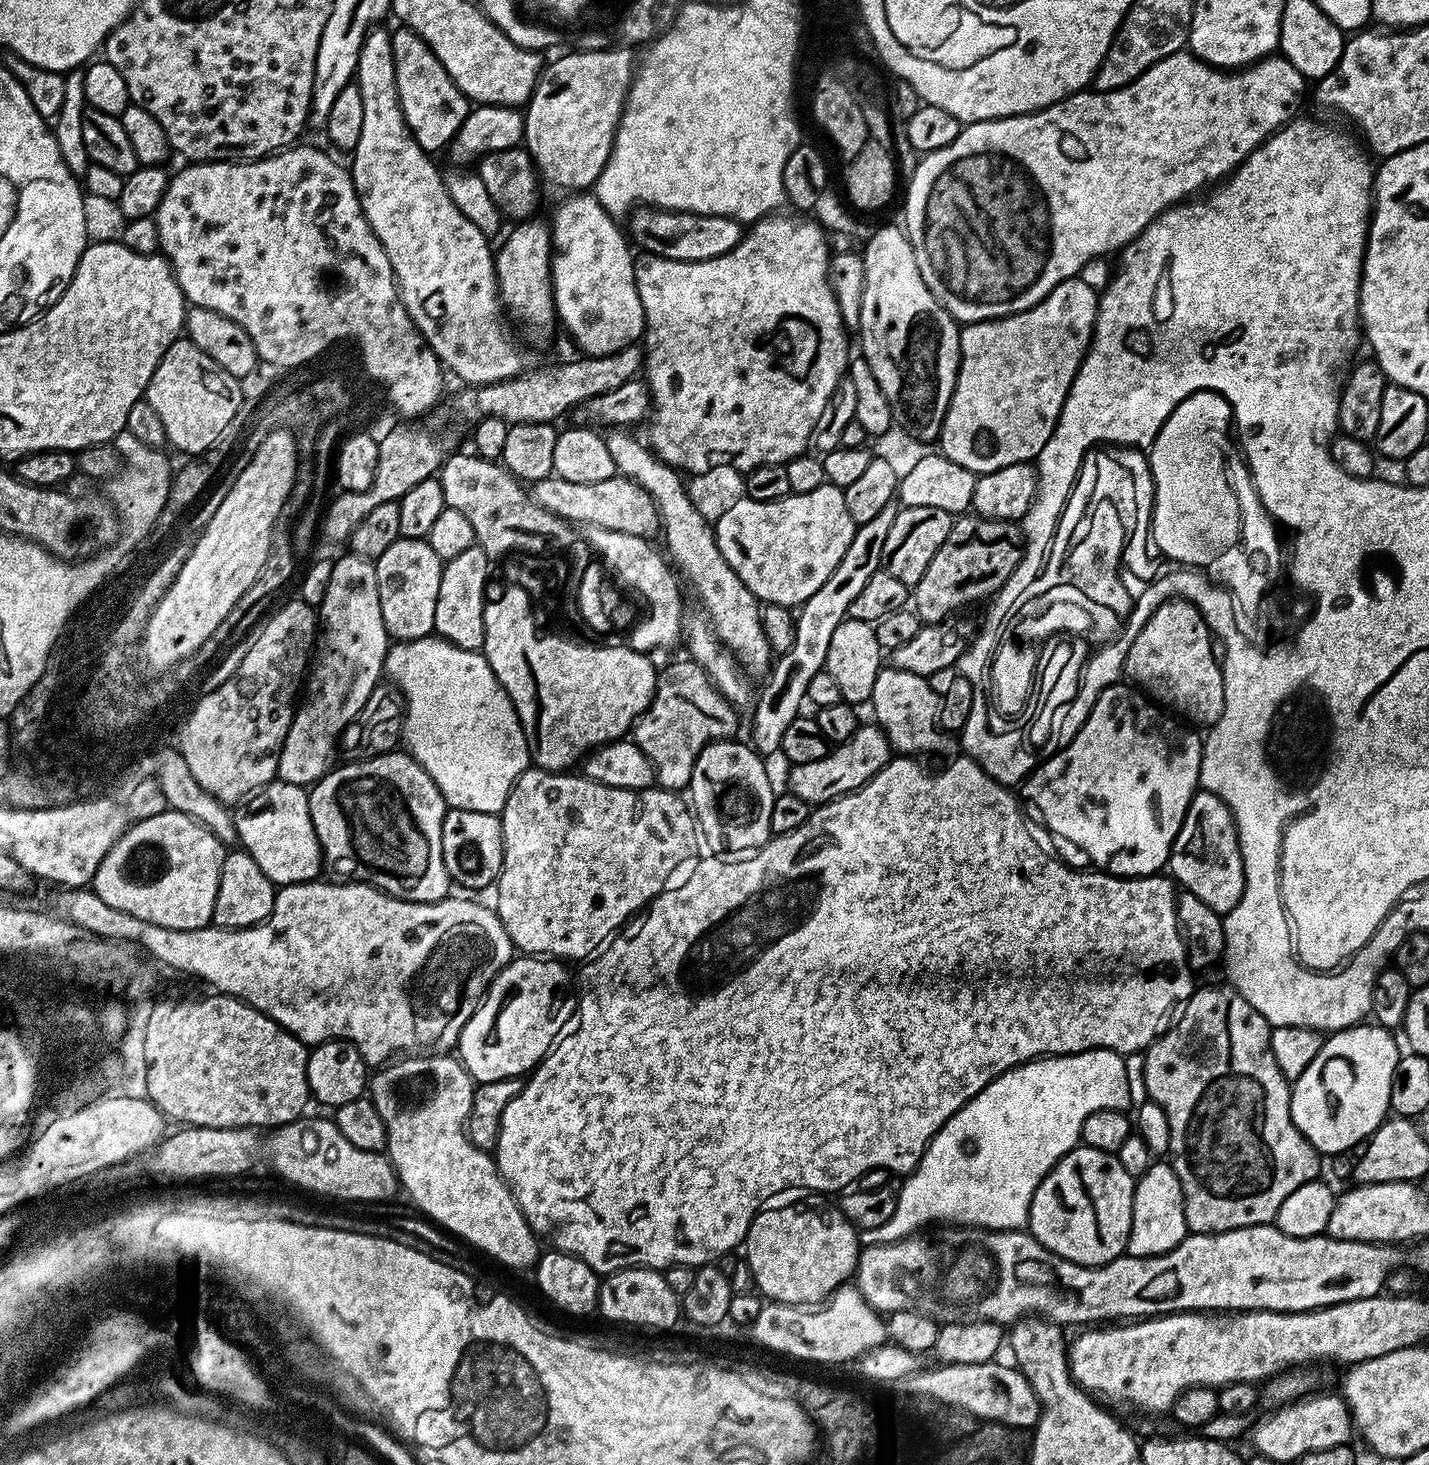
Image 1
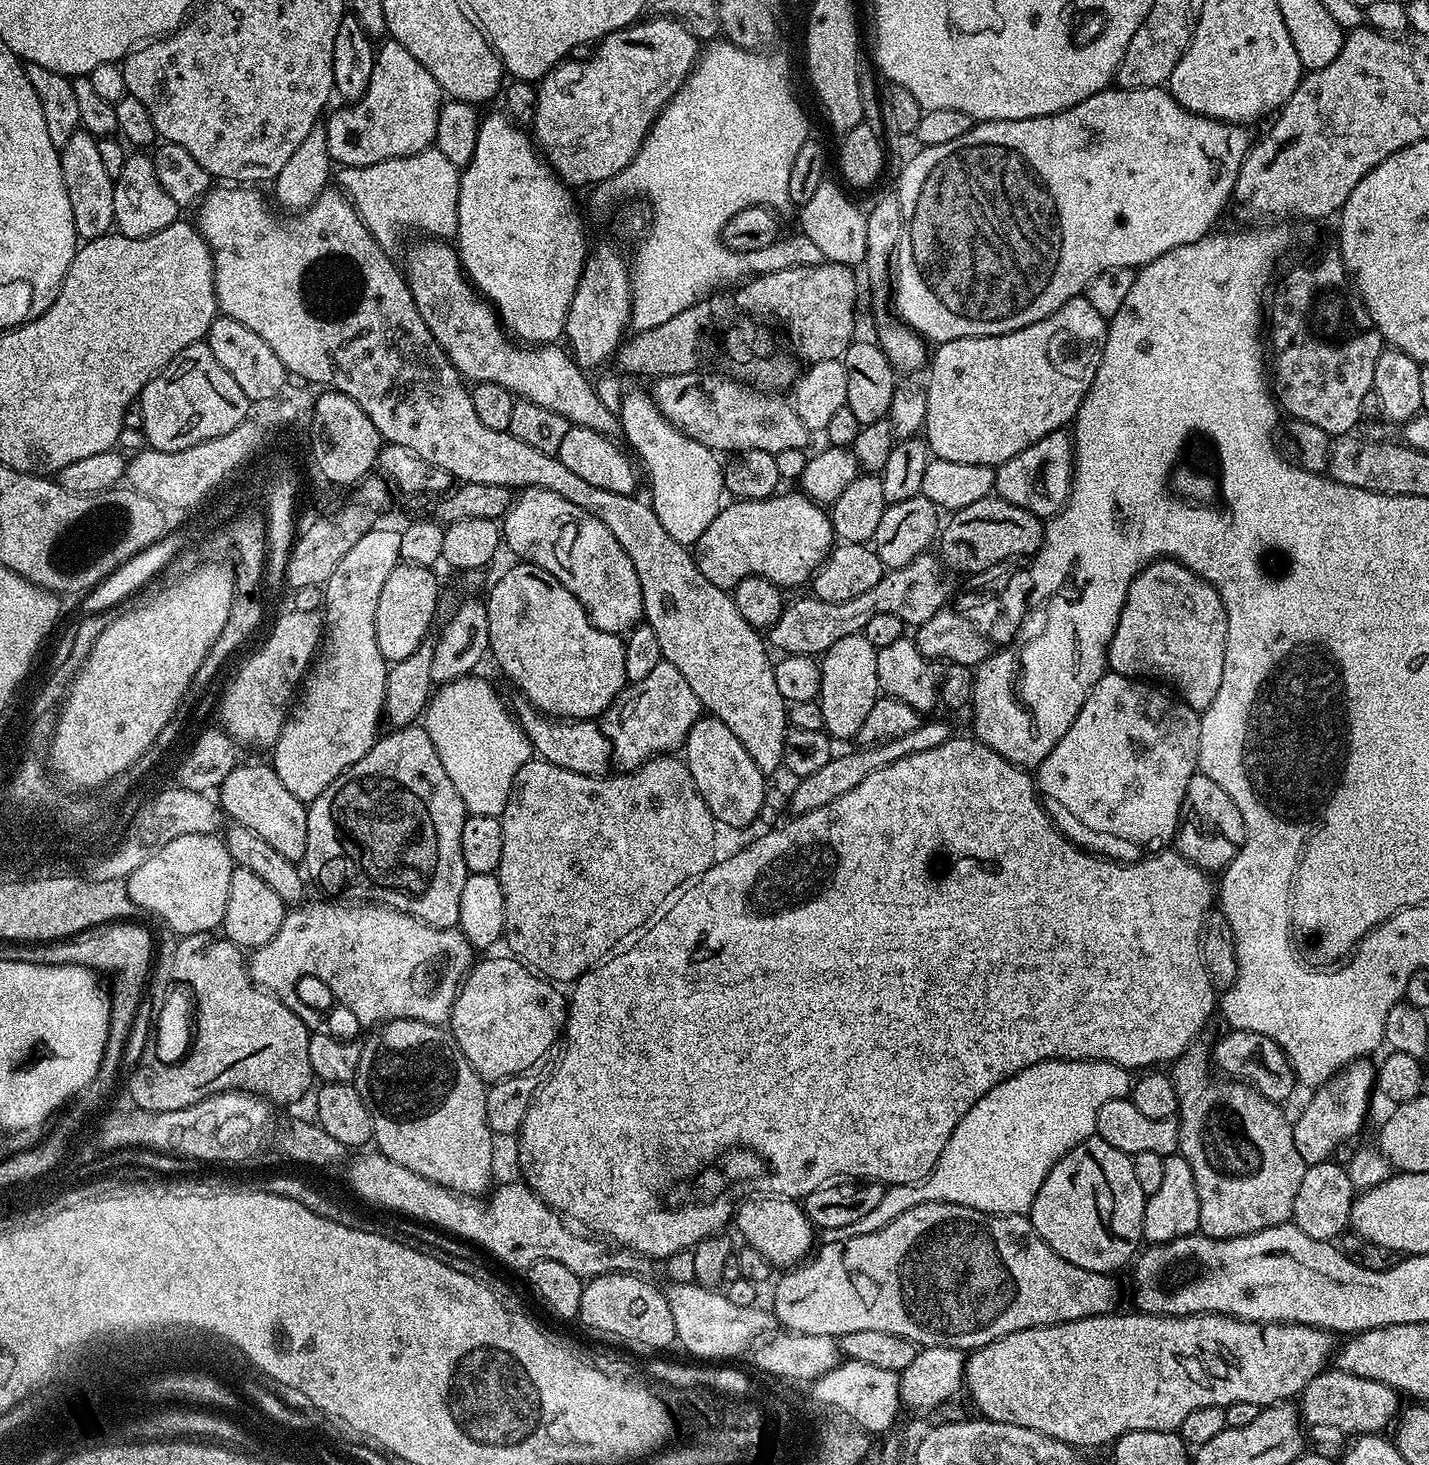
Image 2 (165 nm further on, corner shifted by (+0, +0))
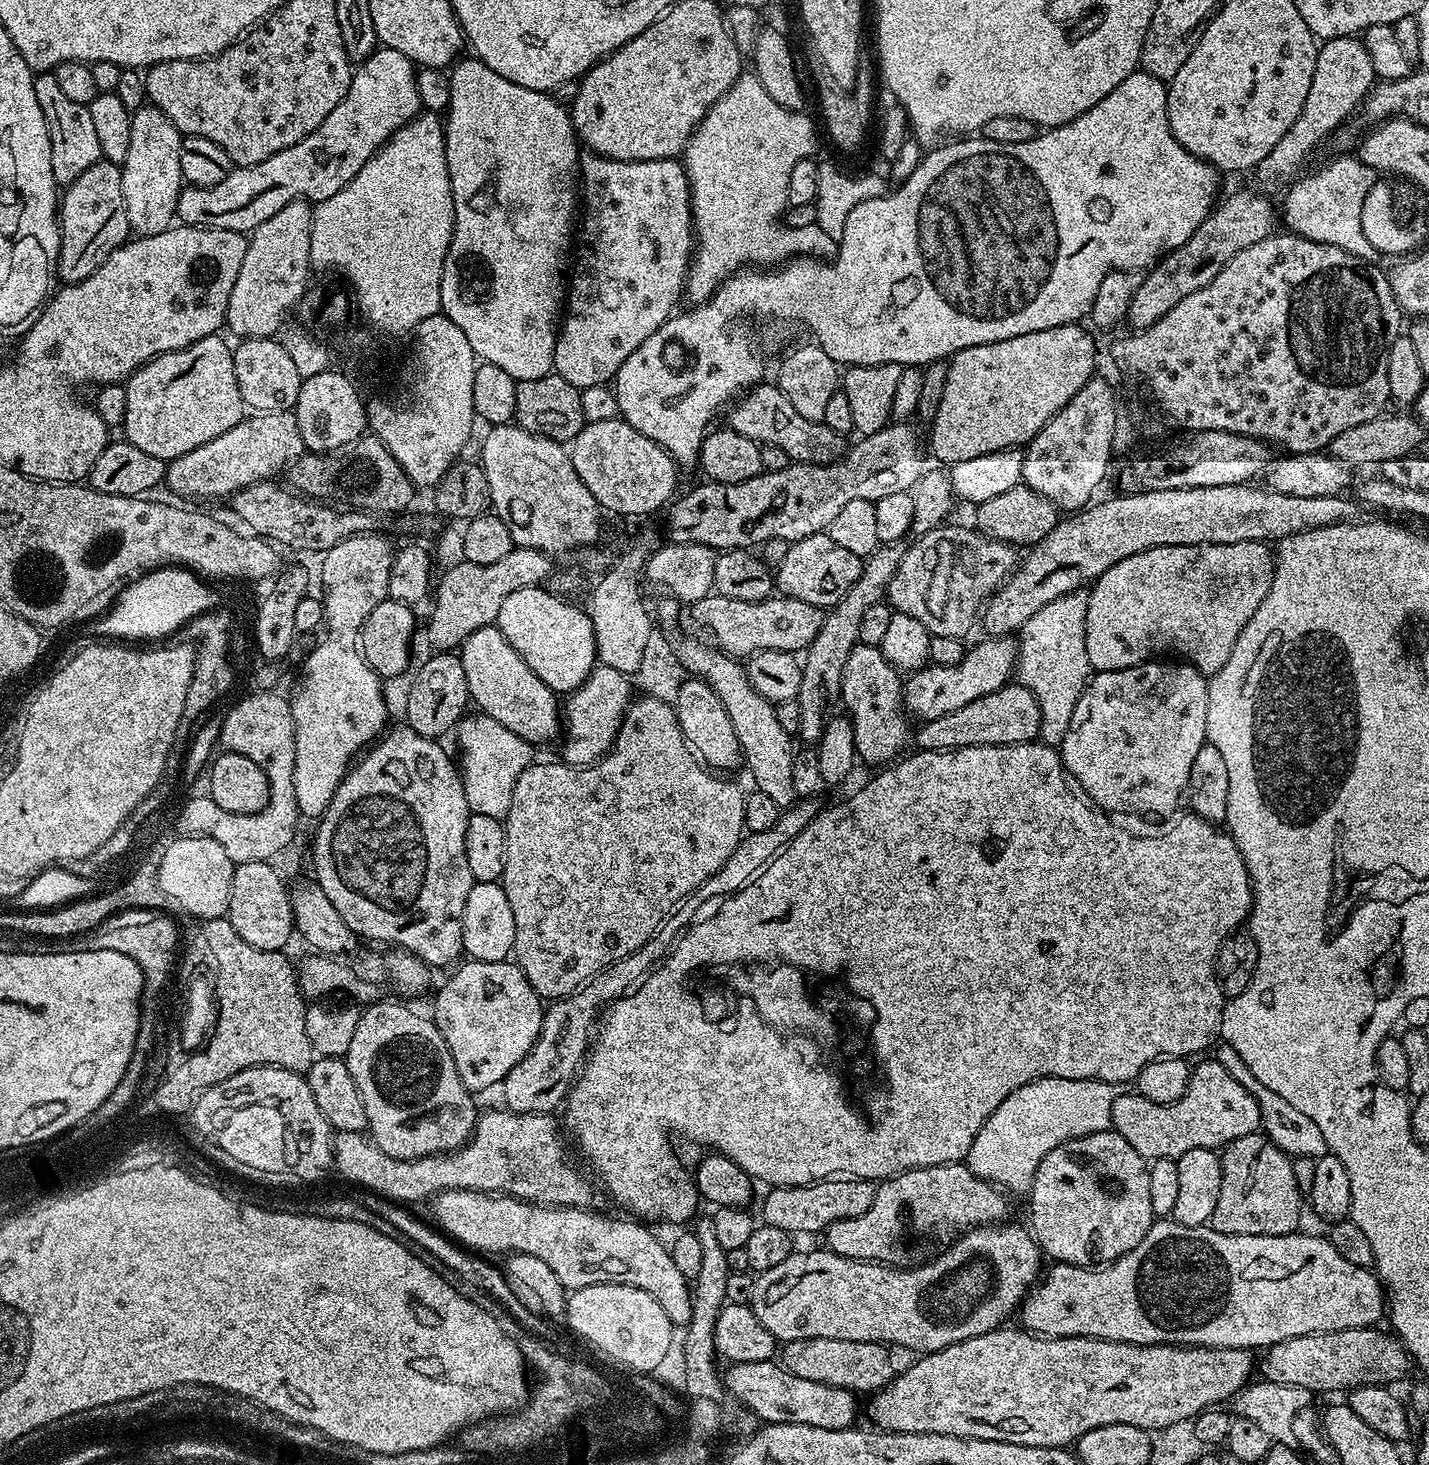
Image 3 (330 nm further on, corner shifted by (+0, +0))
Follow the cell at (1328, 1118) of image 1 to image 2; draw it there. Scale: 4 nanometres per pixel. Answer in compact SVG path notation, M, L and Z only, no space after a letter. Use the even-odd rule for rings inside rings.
M1357 1062L1343 1069L1323 1090L1312 1094L1308 1105L1301 1110L1300 1117L1295 1117L1292 1125L1294 1146L1298 1146L1298 1154L1302 1154L1305 1165L1321 1164L1333 1155L1331 1152L1339 1144L1359 1134L1368 1116L1368 1103L1372 1100L1372 1092L1374 1096L1375 1082L1376 1068L1368 1062Z

